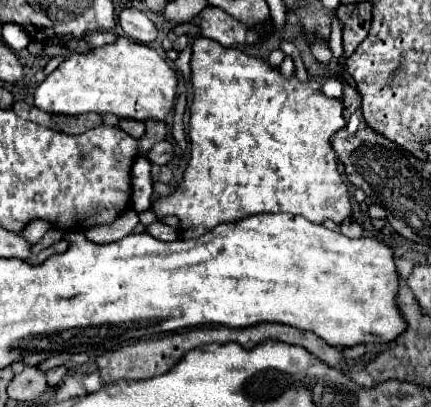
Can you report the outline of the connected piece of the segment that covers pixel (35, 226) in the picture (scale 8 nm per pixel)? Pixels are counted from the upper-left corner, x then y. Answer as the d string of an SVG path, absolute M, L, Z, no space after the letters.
M33 220L33 222L29 222L29 224L23 228L21 236L23 236L25 240L29 240L31 246L35 246L35 244L45 236L45 232L47 232L49 228L51 228L49 222L45 222L45 220Z

